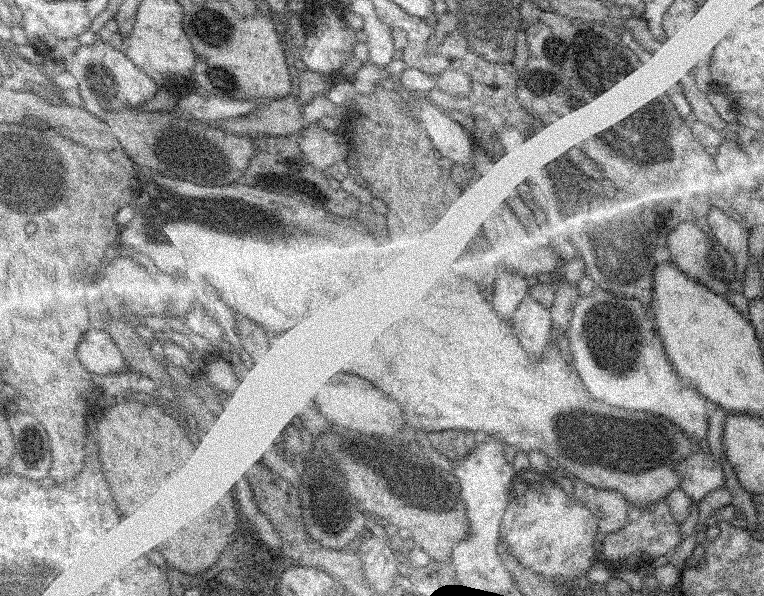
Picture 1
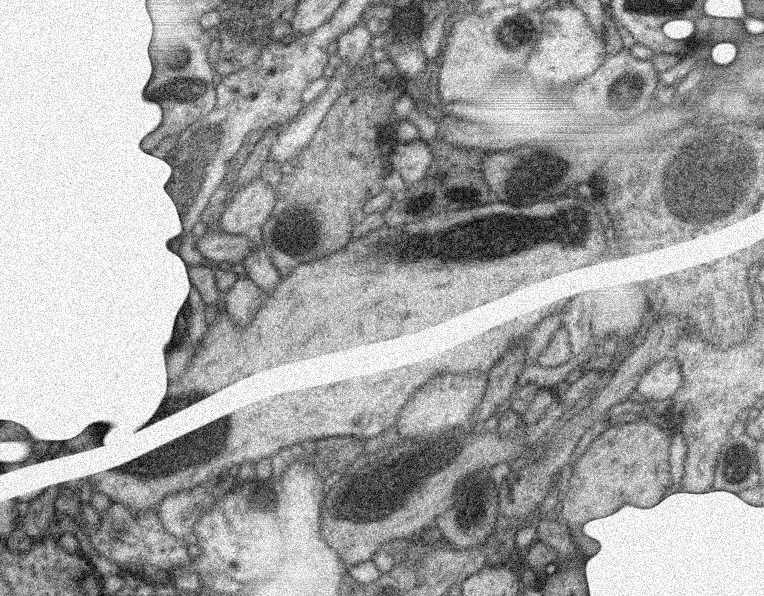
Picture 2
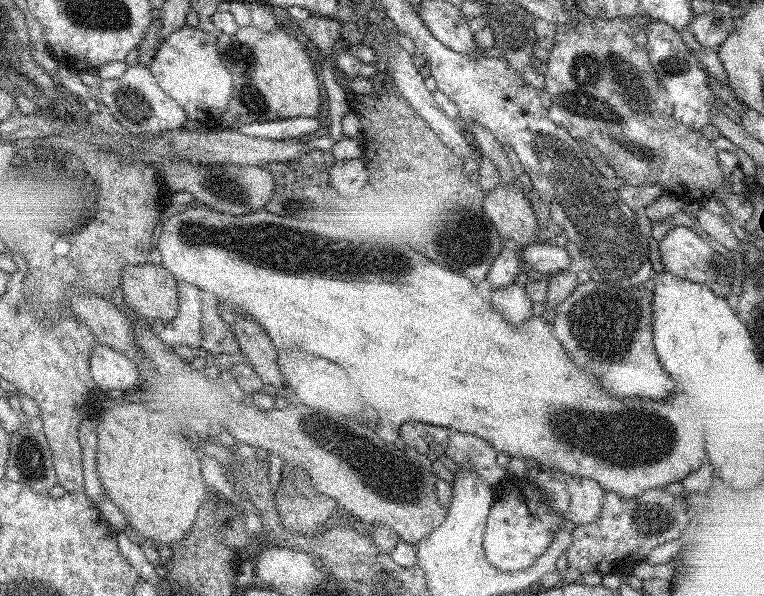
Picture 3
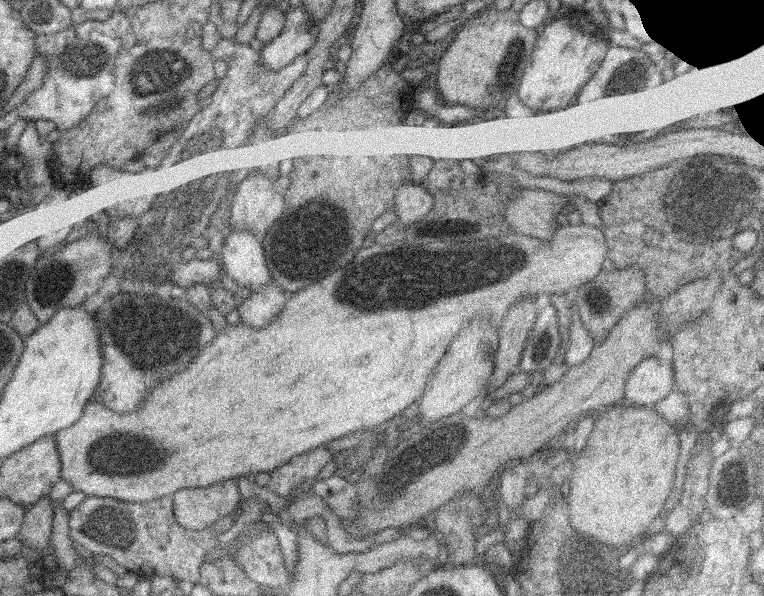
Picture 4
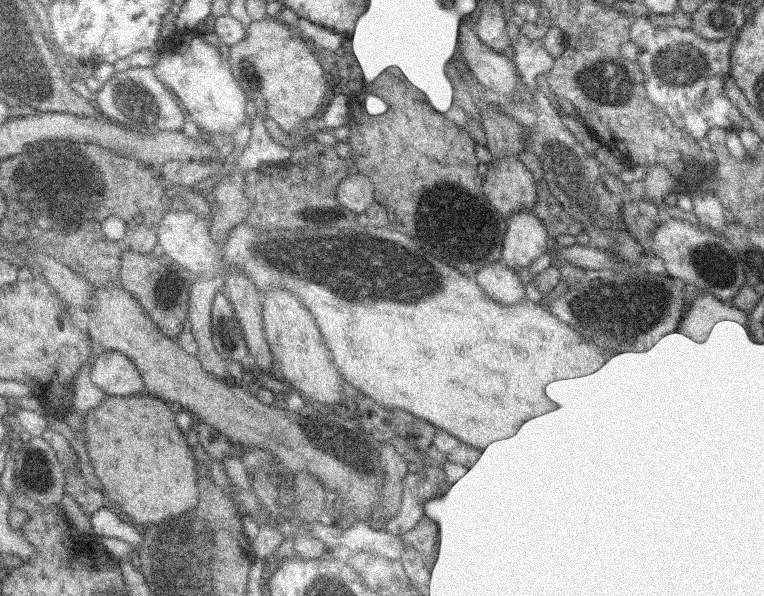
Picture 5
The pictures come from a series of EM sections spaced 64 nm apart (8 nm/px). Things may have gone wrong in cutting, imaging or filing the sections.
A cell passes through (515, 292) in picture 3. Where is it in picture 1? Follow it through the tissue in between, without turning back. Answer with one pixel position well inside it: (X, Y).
(535, 322)

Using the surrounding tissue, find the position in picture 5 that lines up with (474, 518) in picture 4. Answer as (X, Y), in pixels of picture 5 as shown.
(292, 506)

